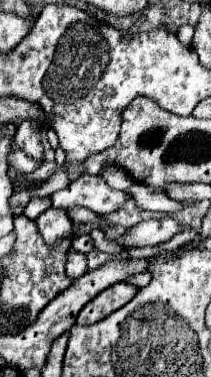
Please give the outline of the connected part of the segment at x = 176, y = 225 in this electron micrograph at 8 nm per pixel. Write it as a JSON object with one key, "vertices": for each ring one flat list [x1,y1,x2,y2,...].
{"vertices":[[165,217,165,219,153,219,153,221,141,221,125,231,123,247,147,247,147,245,161,245,167,243,177,231,185,229,183,223,177,219]]}

